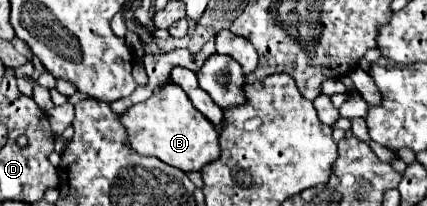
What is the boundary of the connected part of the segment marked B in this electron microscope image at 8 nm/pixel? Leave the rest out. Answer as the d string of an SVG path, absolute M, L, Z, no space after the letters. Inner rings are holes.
M177 84L165 86L161 92L155 92L147 102L131 106L121 116L123 126L129 134L129 144L145 156L155 156L161 162L175 166L183 172L199 172L205 164L219 158L219 132L195 106Z

